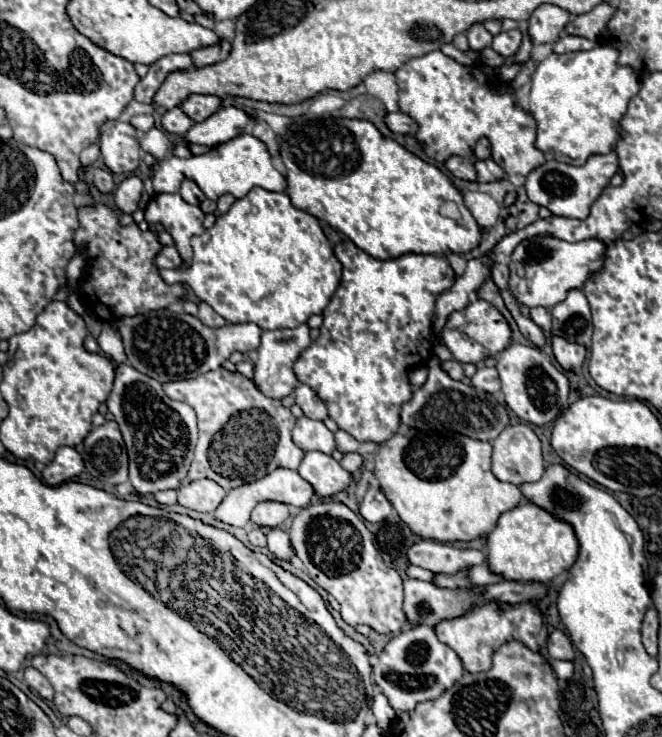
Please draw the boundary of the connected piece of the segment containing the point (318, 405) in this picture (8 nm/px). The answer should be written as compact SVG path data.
M298 385L294 389L294 401L304 411L304 415L310 417L310 419L320 419L322 421L324 417L328 417L326 405L316 397L316 393L308 385Z

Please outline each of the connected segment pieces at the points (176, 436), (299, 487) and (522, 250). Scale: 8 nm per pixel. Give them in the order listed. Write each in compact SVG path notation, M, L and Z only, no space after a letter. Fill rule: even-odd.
M118 365L116 367L116 381L108 397L108 411L114 415L114 421L118 423L126 451L130 457L130 483L140 495L154 495L164 489L178 489L180 481L186 477L194 453L194 445L198 439L198 427L196 427L196 413L190 405L184 405L180 401L172 401L164 391L162 385L136 371L130 365Z
M274 469L272 473L268 473L266 477L254 481L254 483L248 483L248 485L242 485L242 487L236 487L232 491L228 491L228 495L224 497L224 501L218 505L218 509L214 511L214 517L228 523L228 525L234 525L234 527L244 527L248 523L248 517L250 517L250 511L260 503L260 501L280 501L280 503L288 503L288 505L294 505L294 507L304 507L312 501L314 497L314 487L304 481L298 471L292 471L292 469Z
M532 237L528 241L522 241L516 249L514 249L512 261L510 261L508 289L512 291L516 301L526 307L538 307L538 305L554 307L556 303L564 301L568 289L580 289L584 285L584 281L588 279L588 273L592 273L592 269L602 267L606 245L600 245L600 241L568 243L568 241L560 241L556 237ZM518 261L526 267L524 279L520 279L514 271L514 263L518 263Z

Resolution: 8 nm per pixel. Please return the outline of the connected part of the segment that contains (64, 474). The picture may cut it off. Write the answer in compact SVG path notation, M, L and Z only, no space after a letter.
M60 447L52 463L42 471L42 477L48 485L60 485L84 471L84 461L74 447Z

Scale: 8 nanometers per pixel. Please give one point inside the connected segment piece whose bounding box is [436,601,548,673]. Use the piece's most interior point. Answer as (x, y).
(474, 636)

